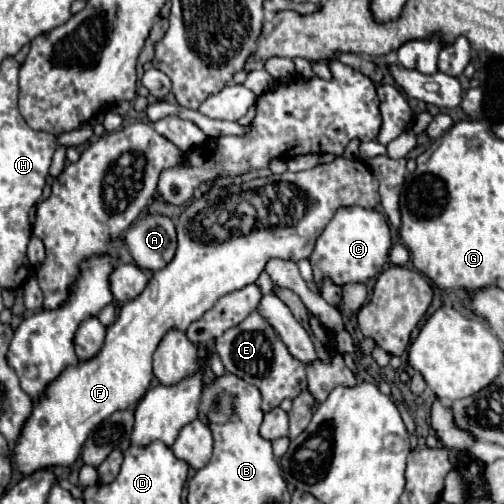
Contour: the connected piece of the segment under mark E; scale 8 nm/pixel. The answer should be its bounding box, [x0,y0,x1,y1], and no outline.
[216,310,306,412]

